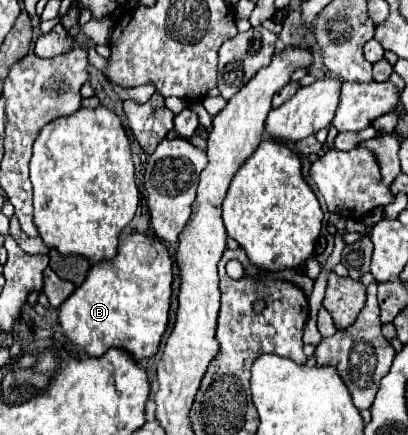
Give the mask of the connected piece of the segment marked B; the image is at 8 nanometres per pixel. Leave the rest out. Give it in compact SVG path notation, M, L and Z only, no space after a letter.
M128 234L120 246L118 256L112 262L94 264L86 276L86 280L68 296L68 300L60 306L60 326L68 340L82 348L88 356L102 356L110 348L124 348L130 352L134 360L150 358L158 352L160 338L168 326L170 312L170 296L174 282L174 262L164 246L164 242L148 238L144 234Z

